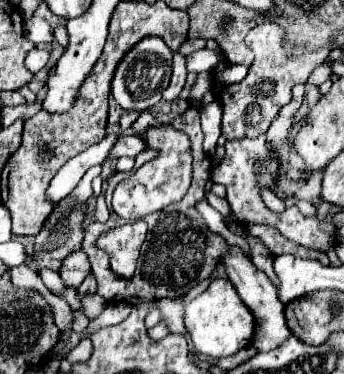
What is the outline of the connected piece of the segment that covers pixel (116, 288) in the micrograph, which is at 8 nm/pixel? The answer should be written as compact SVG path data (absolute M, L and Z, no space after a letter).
M191 106L185 114L181 114L173 120L173 128L189 134L193 156L191 186L189 186L189 192L183 196L181 202L171 204L169 208L163 208L155 214L145 216L145 222L149 224L149 234L147 234L147 242L141 248L139 266L137 266L135 276L127 278L127 280L113 276L113 272L109 268L109 255L105 250L98 249L96 246L97 239L102 233L125 224L124 219L118 217L111 210L107 222L92 222L84 228L85 236L82 242L82 250L89 256L91 272L97 278L97 294L103 296L111 304L123 302L129 306L137 306L141 302L155 302L155 300L161 300L167 296L173 298L173 296L185 294L191 288L195 288L199 282L203 282L207 276L211 276L215 266L227 254L225 240L219 234L211 232L207 228L205 220L201 218L201 214L197 212L197 202L205 198L205 180L211 172L211 160L203 152L203 132L199 126L199 110L195 106Z

